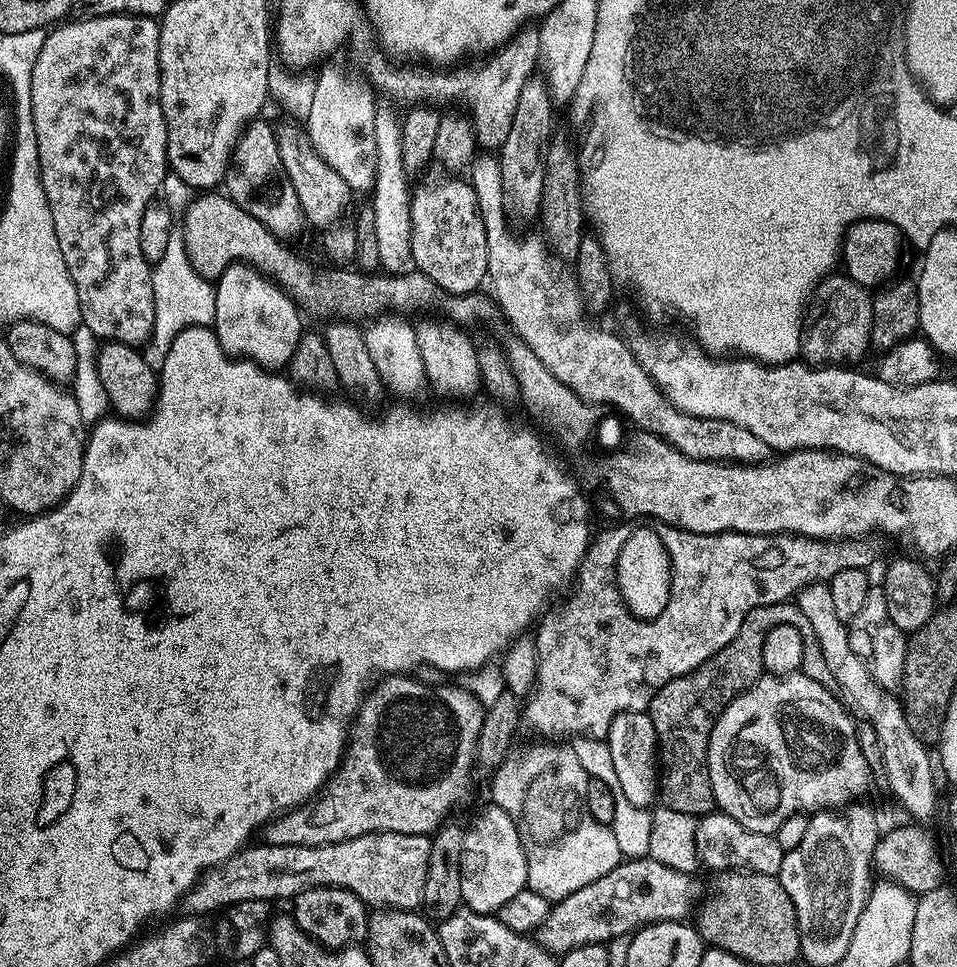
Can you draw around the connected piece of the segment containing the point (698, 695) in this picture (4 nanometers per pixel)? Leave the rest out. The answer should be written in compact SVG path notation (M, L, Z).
M792 602L782 604L767 604L758 606L746 614L738 634L726 647L718 650L702 666L695 668L693 672L688 672L684 676L674 678L654 694L654 698L648 703L647 713L653 720L654 730L656 731L656 740L658 747L658 769L659 769L659 793L658 800L661 805L669 807L670 810L678 810L683 814L692 815L697 818L703 818L717 807L716 795L710 782L708 773L708 743L710 734L714 730L717 718L722 714L729 702L735 696L740 696L750 686L757 684L761 676L765 675L764 663L762 662L762 642L766 642L766 634L774 626L779 624L793 624L802 634L804 643L804 663L806 675L814 678L819 684L831 685L833 683L830 674L830 666L826 666L826 658L822 658L822 650L818 646L818 638L814 638L814 630L807 620L806 614L802 614L799 606Z

